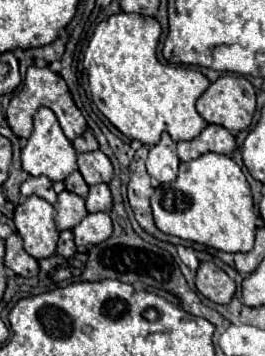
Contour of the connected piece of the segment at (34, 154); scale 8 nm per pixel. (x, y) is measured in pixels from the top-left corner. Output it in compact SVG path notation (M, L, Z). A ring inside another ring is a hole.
M39 107L39 111L35 113L35 129L21 151L21 165L23 171L27 171L29 175L47 175L51 181L65 181L77 169L77 151L73 149L71 141L63 135L55 113L47 107Z

